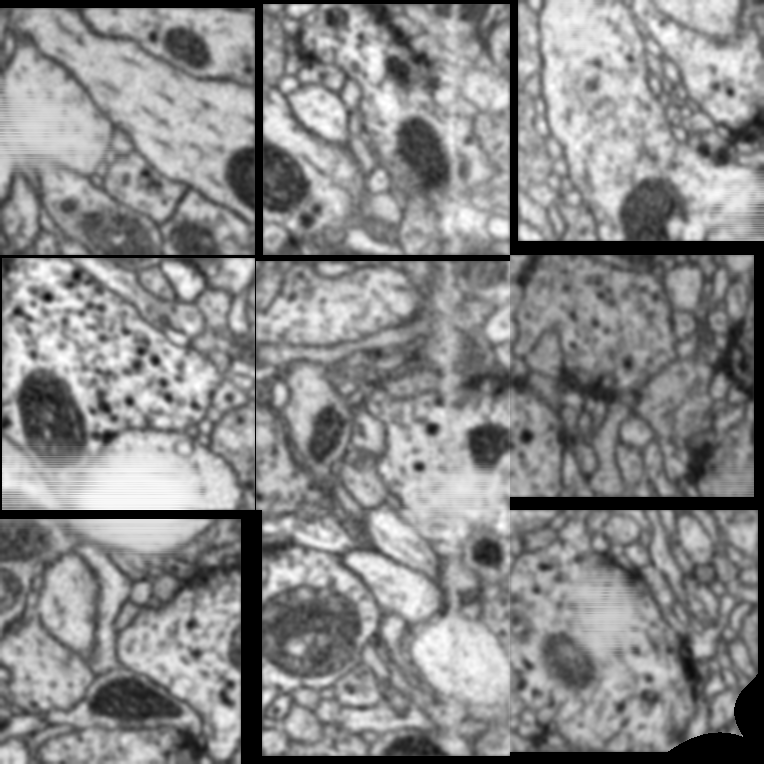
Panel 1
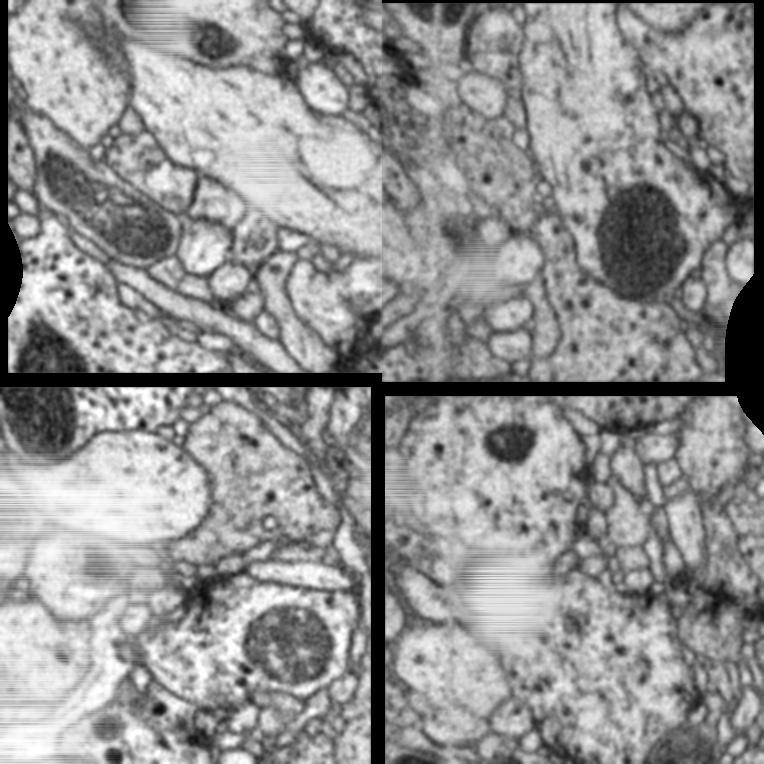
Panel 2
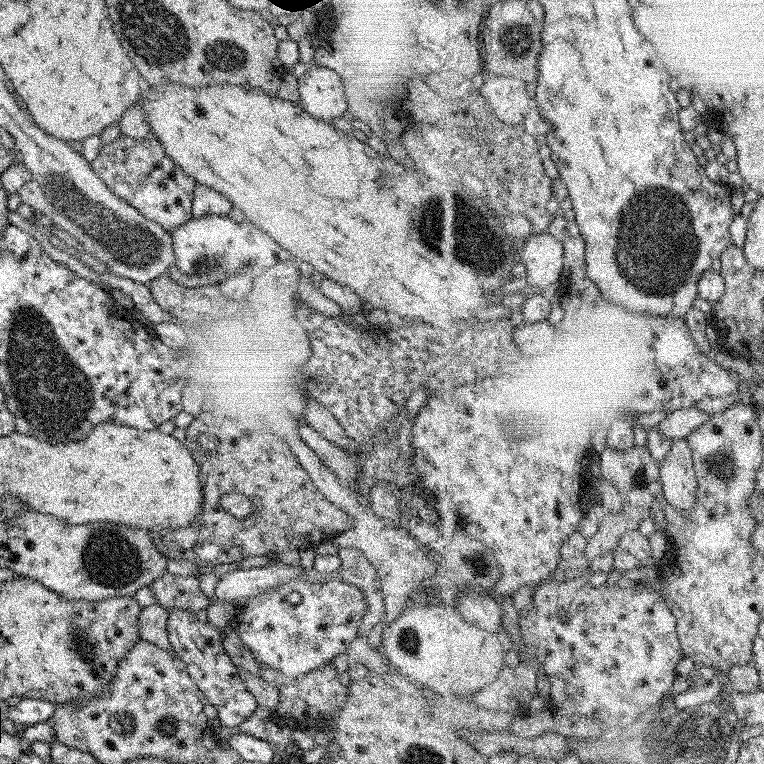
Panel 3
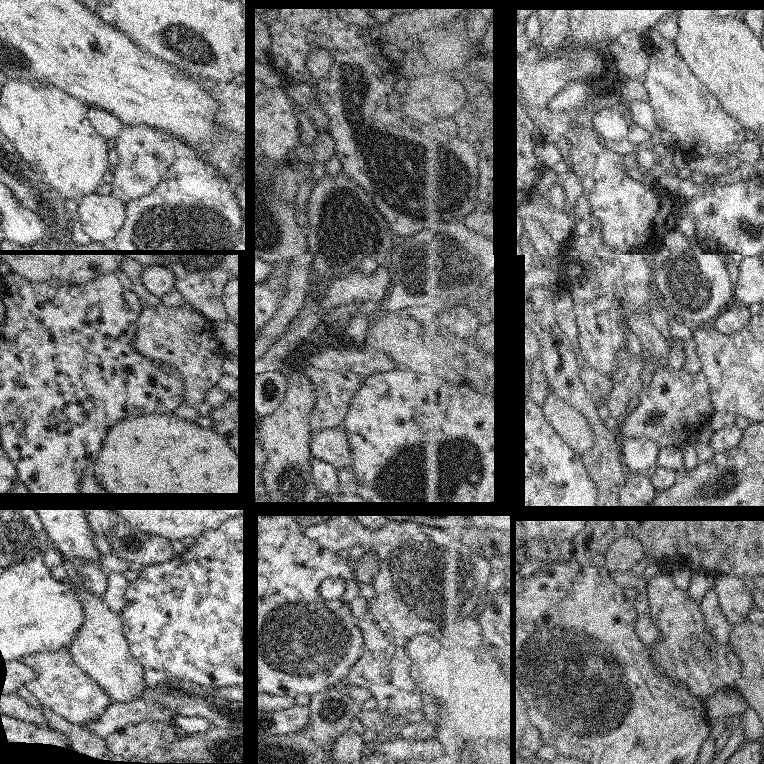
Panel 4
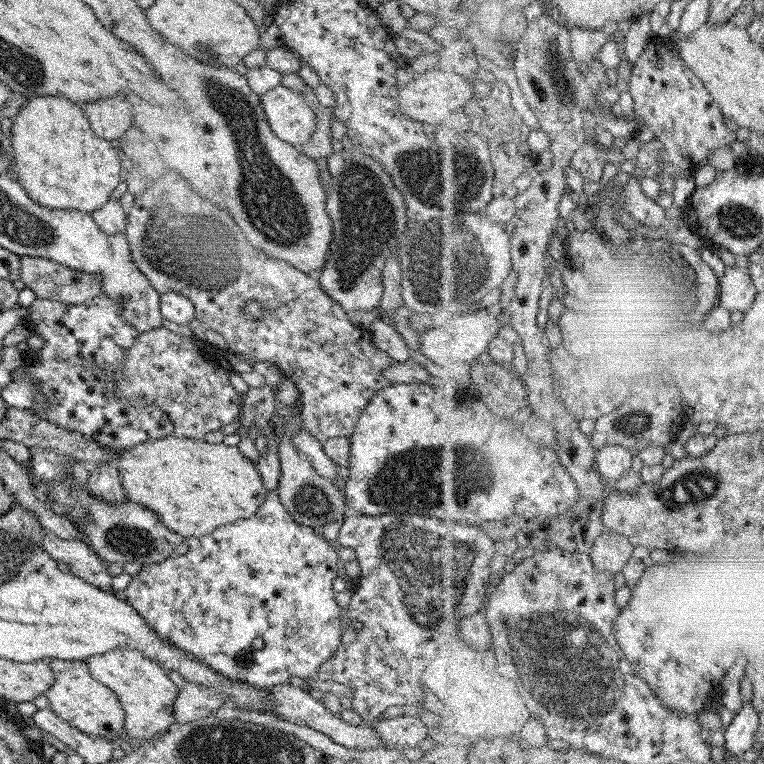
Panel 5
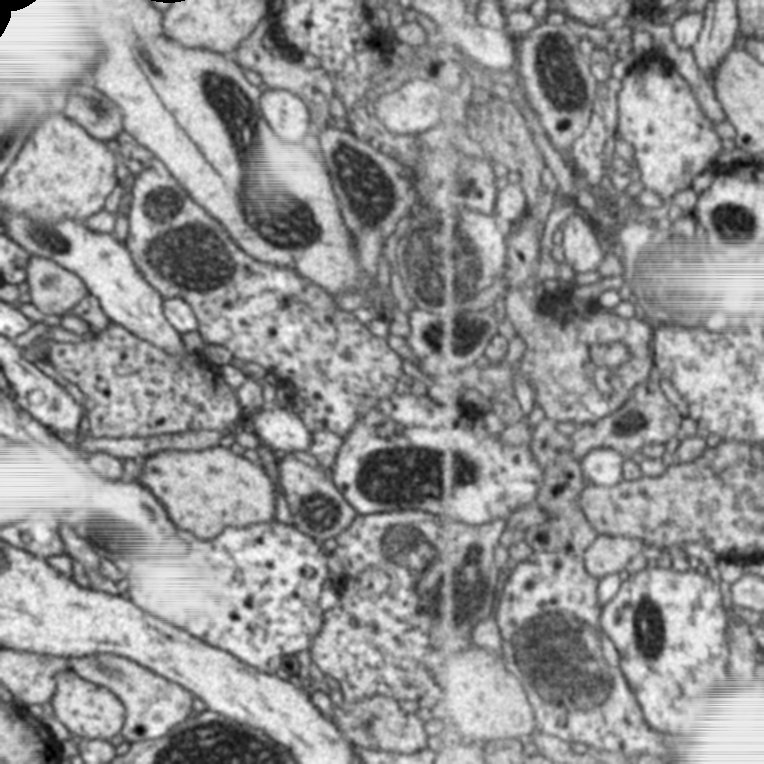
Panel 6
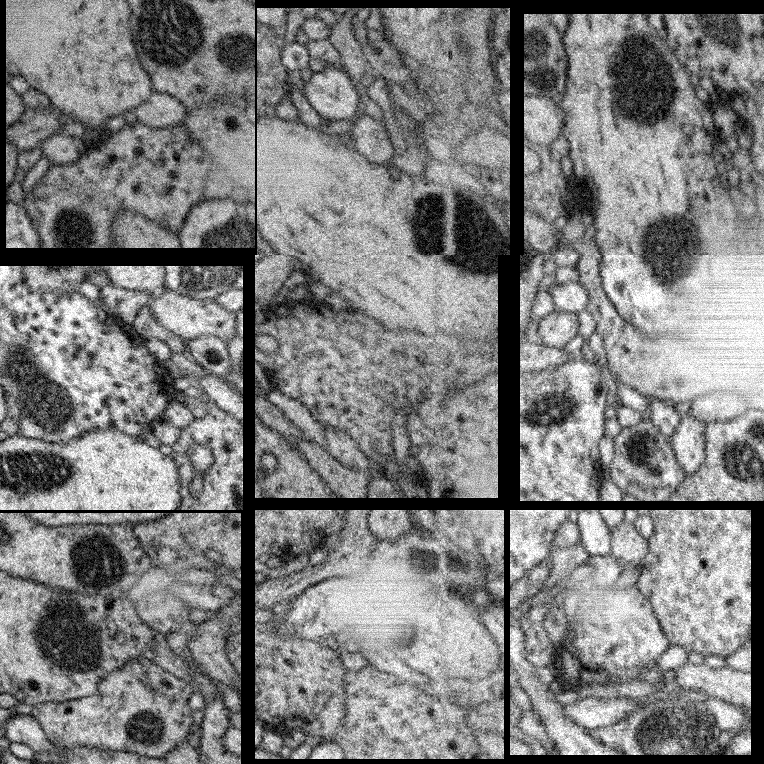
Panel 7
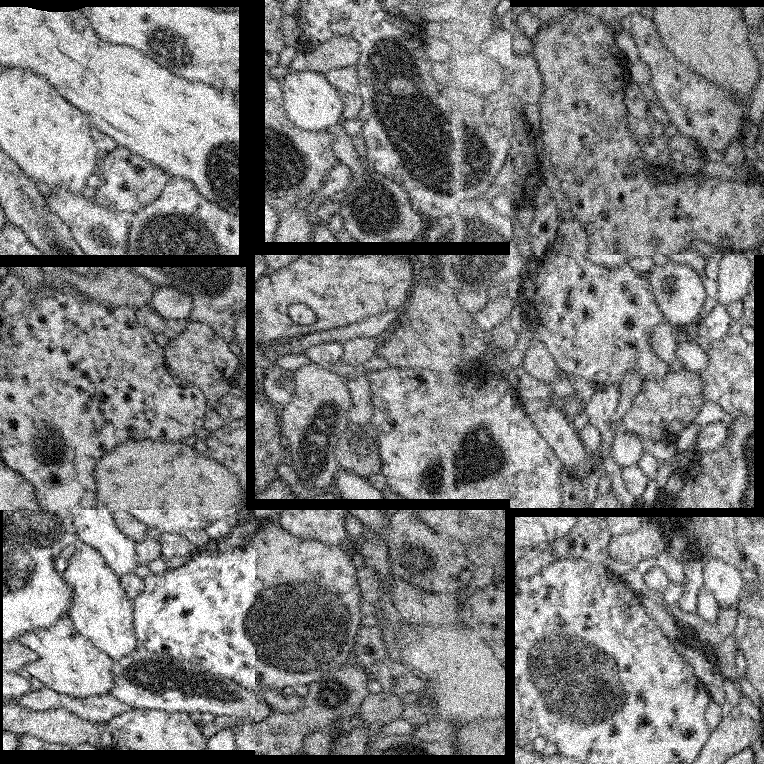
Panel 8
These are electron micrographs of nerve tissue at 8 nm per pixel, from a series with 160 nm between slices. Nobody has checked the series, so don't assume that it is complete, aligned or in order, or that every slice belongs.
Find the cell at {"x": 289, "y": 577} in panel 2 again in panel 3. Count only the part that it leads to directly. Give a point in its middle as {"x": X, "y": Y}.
{"x": 234, "y": 587}

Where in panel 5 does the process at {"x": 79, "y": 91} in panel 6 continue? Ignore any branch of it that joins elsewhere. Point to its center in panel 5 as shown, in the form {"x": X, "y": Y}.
{"x": 110, "y": 118}

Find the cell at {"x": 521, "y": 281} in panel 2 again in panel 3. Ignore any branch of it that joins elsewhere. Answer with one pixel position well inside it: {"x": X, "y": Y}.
{"x": 544, "y": 253}

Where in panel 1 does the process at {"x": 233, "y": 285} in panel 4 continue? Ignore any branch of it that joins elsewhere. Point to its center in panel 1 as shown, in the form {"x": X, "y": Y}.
{"x": 310, "y": 311}

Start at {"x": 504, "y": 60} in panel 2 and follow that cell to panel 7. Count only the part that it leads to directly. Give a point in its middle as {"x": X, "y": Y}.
{"x": 538, "y": 65}

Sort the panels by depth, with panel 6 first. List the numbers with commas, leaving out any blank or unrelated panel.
6, 5, 4, 8, 1, 2, 3, 7

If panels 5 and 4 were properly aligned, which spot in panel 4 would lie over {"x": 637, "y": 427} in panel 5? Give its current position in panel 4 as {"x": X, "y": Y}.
{"x": 652, "y": 423}

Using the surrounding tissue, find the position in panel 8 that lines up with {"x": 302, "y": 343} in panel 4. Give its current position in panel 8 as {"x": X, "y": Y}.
{"x": 318, "y": 340}

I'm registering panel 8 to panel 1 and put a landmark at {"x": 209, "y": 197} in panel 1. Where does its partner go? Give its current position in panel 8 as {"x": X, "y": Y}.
{"x": 193, "y": 197}

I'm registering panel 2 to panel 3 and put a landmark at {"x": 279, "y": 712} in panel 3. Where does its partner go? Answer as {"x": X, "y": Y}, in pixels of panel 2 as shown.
{"x": 268, "y": 716}

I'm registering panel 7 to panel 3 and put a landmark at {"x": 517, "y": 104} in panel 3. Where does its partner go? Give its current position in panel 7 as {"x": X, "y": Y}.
{"x": 531, "y": 117}

